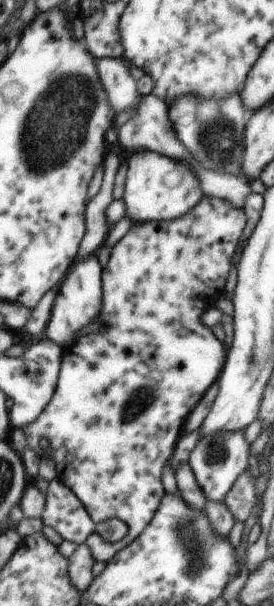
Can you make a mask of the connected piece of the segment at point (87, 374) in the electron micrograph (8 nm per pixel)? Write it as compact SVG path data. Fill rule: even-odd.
M202 197L202 200L192 211L186 212L184 216L176 220L168 220L161 222L138 223L134 222L128 231L120 238L114 246L111 247L110 254L104 272L102 273L102 308L97 321L104 323L100 333L91 333L77 339L76 343L62 349L60 358L60 367L56 387L50 401L46 407L37 415L37 418L26 427L21 429L25 435L27 446L34 450L39 457L43 456L39 446L39 441L45 437L50 446L49 458L52 458L55 467L56 479L66 485L70 491L80 500L84 506L86 513L90 516L93 523L106 521L106 519L120 519L126 525L126 534L121 540L108 543L98 534L92 532L85 539L89 545L92 557L96 562L108 563L110 559L117 555L125 545L132 543L134 539L141 535L149 525L149 521L153 519L154 512L157 511L158 504L162 495L162 483L160 483L160 469L162 465L168 461L168 457L172 455L176 437L180 433L182 421L184 417L194 409L194 405L198 403L198 399L202 397L202 393L215 383L222 366L224 365L224 352L222 343L213 334L209 327L200 323L200 315L204 313L204 309L208 307L208 299L210 297L210 287L212 287L212 295L220 295L222 287L224 287L224 279L228 275L230 269L230 257L232 251L238 243L238 237L245 229L244 222L246 216L242 208L235 208L227 201L218 199L217 197Z

